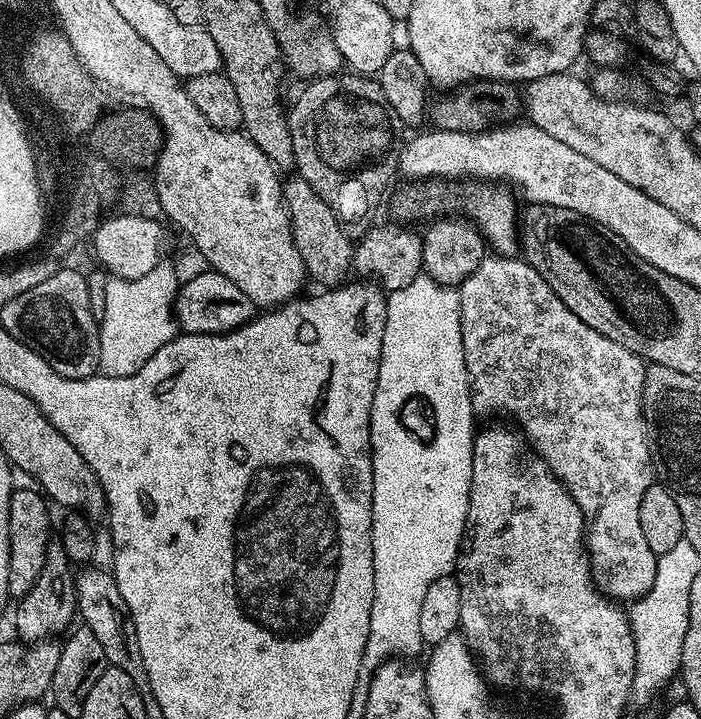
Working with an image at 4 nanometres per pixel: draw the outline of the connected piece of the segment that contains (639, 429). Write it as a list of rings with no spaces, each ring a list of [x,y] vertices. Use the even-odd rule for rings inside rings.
[[[485,255],[484,261],[478,266],[478,270],[474,270],[474,274],[470,274],[470,278],[466,278],[466,282],[459,285],[458,291],[460,294],[462,346],[466,358],[468,381],[472,387],[473,413],[477,417],[492,416],[495,414],[496,408],[501,408],[506,415],[516,416],[517,422],[520,423],[521,429],[519,428],[519,431],[523,433],[526,440],[526,435],[528,435],[529,442],[540,451],[537,452],[539,459],[552,469],[556,479],[566,485],[568,493],[574,498],[574,502],[578,502],[578,506],[582,510],[584,519],[587,521],[586,551],[592,566],[592,578],[596,581],[596,587],[609,600],[617,602],[639,600],[641,596],[648,593],[650,586],[654,586],[658,559],[654,550],[650,550],[650,546],[646,546],[646,537],[642,534],[641,524],[638,523],[638,506],[642,502],[642,494],[646,494],[648,487],[654,483],[654,476],[652,476],[652,456],[654,460],[654,452],[650,447],[649,429],[648,432],[644,429],[646,427],[643,406],[645,361],[635,356],[630,350],[626,350],[626,346],[622,346],[618,342],[610,342],[610,338],[598,334],[598,330],[590,330],[590,326],[586,326],[586,322],[582,322],[582,318],[578,318],[578,314],[570,314],[570,310],[566,310],[562,298],[558,298],[558,294],[554,294],[554,290],[550,290],[550,286],[546,286],[542,274],[538,274],[538,270],[534,270],[534,266],[529,264],[527,260],[517,258],[515,255]]]

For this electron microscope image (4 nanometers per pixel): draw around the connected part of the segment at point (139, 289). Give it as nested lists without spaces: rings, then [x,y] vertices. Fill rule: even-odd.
[[[161,259],[154,270],[133,280],[110,278],[106,282],[105,314],[99,320],[100,325],[100,367],[99,371],[106,376],[133,376],[150,357],[166,342],[177,335],[178,325],[174,315],[176,294],[182,283],[181,277],[176,277],[176,268],[168,261]]]

